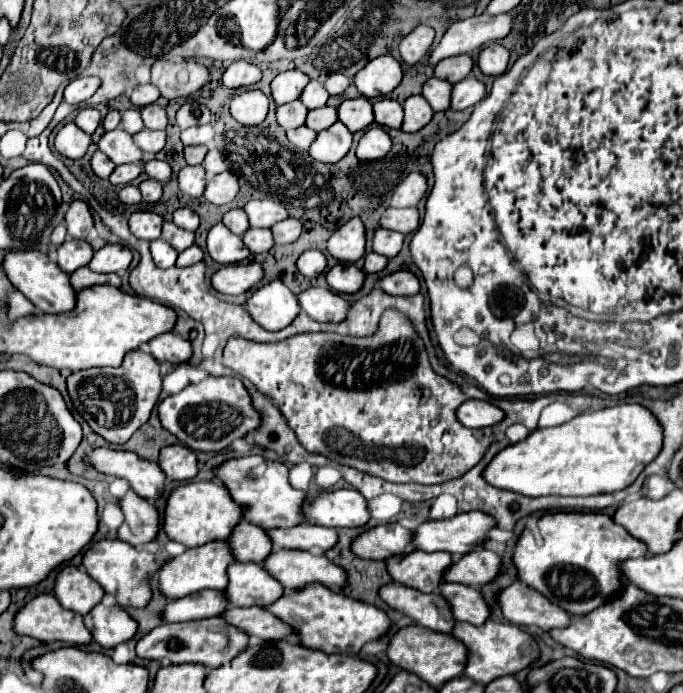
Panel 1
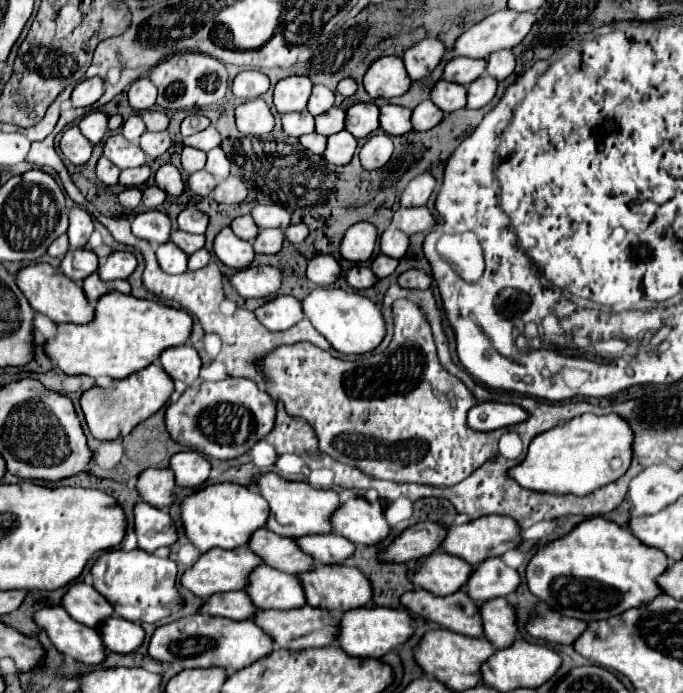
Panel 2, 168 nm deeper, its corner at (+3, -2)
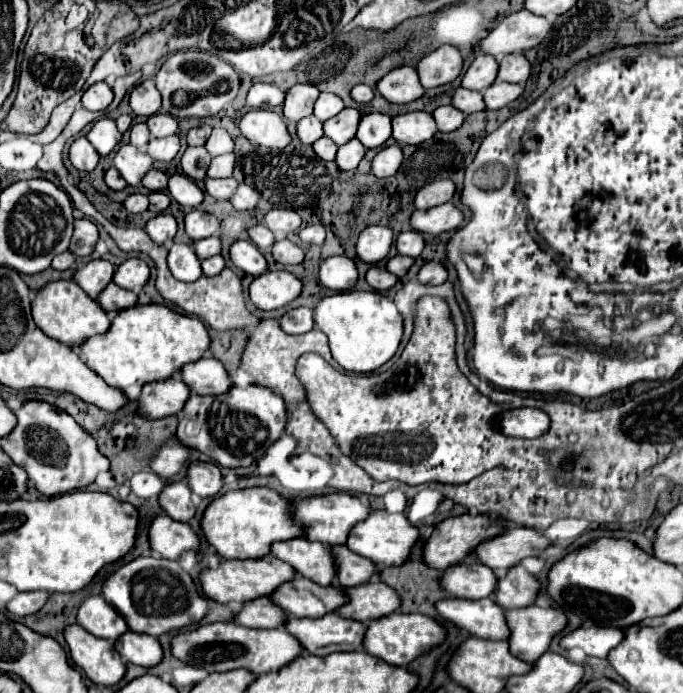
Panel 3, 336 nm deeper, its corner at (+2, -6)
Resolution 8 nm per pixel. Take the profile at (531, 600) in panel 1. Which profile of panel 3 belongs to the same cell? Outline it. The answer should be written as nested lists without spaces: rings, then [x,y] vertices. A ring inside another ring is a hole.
[[[580,627],[562,637],[562,647],[564,649],[580,647],[590,657],[606,659],[610,649],[620,645],[622,637],[624,631],[614,627]]]

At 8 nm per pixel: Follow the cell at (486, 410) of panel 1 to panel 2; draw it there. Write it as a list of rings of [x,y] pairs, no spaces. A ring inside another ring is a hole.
[[[477,403],[467,413],[467,425],[475,431],[493,431],[511,427],[527,419],[527,413],[517,405],[505,403]]]

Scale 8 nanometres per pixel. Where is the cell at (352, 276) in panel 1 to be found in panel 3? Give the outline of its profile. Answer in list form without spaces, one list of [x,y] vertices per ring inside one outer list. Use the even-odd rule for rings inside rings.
[[[372,265],[372,267],[368,269],[368,273],[366,273],[366,281],[370,283],[372,289],[376,289],[376,291],[386,291],[386,289],[392,289],[392,287],[396,285],[398,277],[390,275],[390,271],[384,269],[384,267],[380,267],[380,265]]]

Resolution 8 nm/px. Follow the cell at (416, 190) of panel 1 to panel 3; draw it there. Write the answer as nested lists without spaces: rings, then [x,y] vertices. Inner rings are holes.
[[[438,179],[438,181],[432,181],[432,183],[424,185],[416,193],[414,205],[416,205],[416,209],[430,209],[430,207],[436,207],[436,205],[442,205],[442,203],[450,201],[454,197],[454,193],[456,193],[454,181]]]

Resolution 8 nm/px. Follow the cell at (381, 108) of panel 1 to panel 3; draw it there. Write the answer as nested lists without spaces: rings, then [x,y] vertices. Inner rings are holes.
[[[414,111],[392,119],[392,137],[402,145],[420,145],[438,133],[434,117],[426,111]]]

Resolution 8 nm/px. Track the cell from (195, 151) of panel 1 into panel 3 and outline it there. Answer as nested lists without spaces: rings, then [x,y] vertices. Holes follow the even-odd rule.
[[[188,147],[182,155],[182,169],[190,179],[202,181],[202,179],[206,179],[210,159],[212,157],[206,151],[206,147]]]

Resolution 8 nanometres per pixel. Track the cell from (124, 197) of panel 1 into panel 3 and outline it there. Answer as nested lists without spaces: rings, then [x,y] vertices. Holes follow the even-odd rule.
[[[132,193],[126,201],[124,201],[124,207],[130,211],[130,213],[142,213],[148,209],[148,197],[144,193]]]

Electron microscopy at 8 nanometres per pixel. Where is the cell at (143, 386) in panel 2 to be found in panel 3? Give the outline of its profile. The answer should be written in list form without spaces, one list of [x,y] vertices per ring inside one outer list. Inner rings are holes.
[[[166,379],[148,383],[140,393],[140,415],[148,419],[162,419],[182,411],[190,397],[190,387],[180,379]]]

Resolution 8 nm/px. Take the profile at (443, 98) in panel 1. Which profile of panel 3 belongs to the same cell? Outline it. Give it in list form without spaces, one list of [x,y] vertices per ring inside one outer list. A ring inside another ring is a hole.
[[[464,87],[456,89],[452,105],[454,105],[456,109],[464,111],[466,115],[470,115],[470,113],[478,113],[478,111],[486,111],[486,103],[484,103],[482,93],[478,93],[478,91],[470,91],[470,89],[464,89]]]

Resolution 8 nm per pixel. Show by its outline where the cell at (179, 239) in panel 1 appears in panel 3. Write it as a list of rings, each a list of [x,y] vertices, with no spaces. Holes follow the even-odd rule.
[[[212,235],[212,237],[206,237],[206,239],[200,239],[194,243],[194,251],[200,259],[208,259],[208,257],[214,257],[214,255],[220,255],[222,253],[222,243],[220,243],[220,237],[218,235]]]

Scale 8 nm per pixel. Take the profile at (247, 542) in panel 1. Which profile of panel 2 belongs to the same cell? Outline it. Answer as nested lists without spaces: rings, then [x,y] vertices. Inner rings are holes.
[[[265,527],[257,529],[251,535],[247,547],[253,549],[253,553],[257,553],[257,557],[261,557],[265,565],[283,573],[295,575],[301,571],[309,571],[315,565],[315,561],[295,545],[295,539],[281,537]]]

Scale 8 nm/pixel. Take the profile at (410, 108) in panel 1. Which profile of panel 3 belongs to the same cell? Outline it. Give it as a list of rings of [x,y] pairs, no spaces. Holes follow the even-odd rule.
[[[454,105],[438,107],[432,115],[434,115],[434,121],[438,123],[438,127],[440,127],[442,133],[456,131],[466,121],[466,115],[462,111],[458,111],[458,109],[454,109]]]

